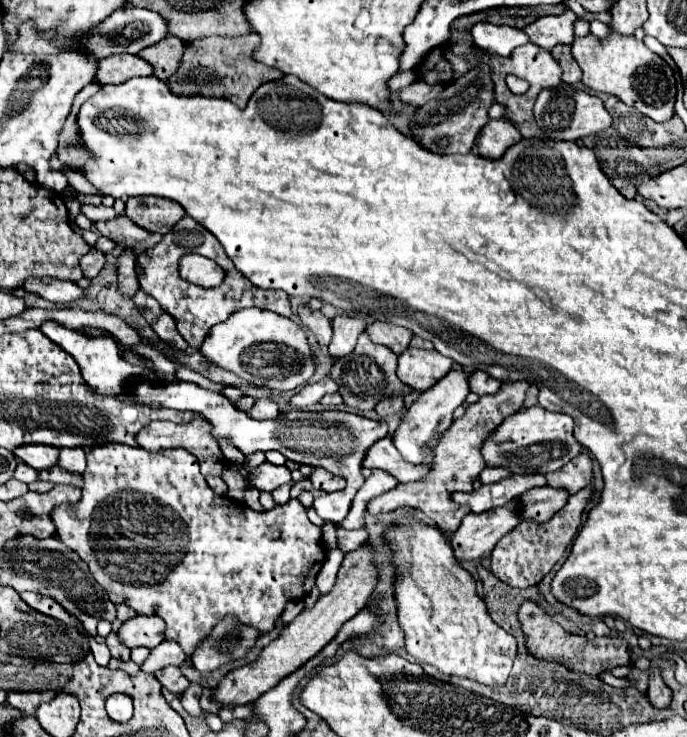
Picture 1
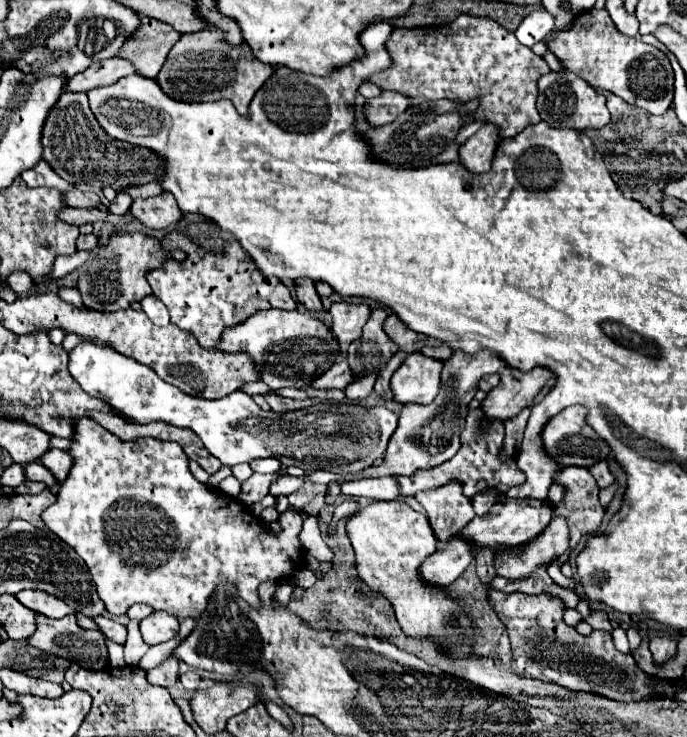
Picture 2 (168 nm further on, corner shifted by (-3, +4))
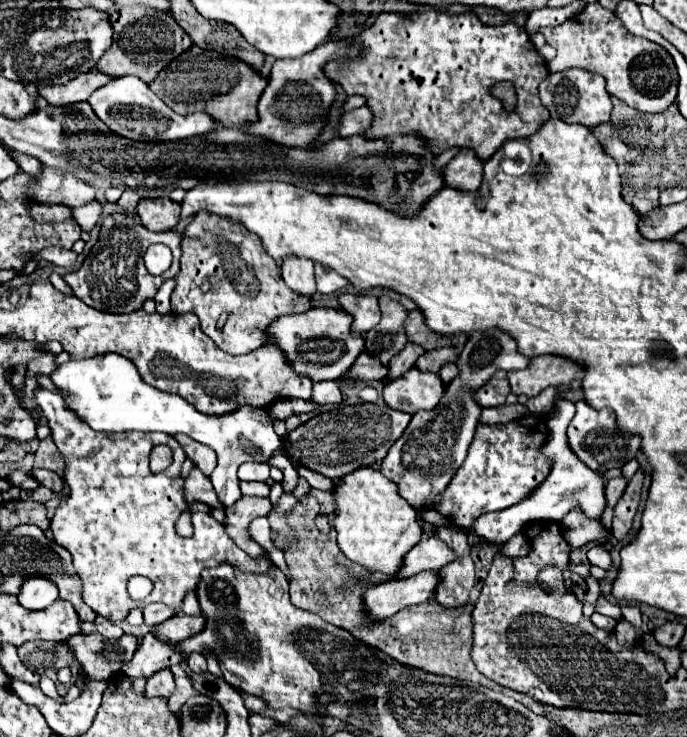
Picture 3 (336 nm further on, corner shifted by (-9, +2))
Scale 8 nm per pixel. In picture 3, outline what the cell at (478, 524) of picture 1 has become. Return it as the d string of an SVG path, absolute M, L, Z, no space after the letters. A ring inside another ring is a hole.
M417 573L409 579L385 581L381 585L369 587L363 593L365 615L371 623L379 623L395 615L397 611L429 601L439 583L437 573Z

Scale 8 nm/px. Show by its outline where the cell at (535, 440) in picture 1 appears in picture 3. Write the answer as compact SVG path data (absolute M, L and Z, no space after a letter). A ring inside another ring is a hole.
M585 401L575 403L577 411L569 425L569 447L571 451L593 471L609 471L613 467L623 467L631 461L641 449L641 437L633 433L625 433L615 423L615 413L611 409L593 409Z

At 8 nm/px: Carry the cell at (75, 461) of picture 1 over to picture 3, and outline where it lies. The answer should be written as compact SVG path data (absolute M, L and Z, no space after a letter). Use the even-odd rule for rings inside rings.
M33 469L31 471L31 477L35 477L43 487L49 487L51 491L61 491L63 489L63 479L53 473L53 471L47 471L47 469Z

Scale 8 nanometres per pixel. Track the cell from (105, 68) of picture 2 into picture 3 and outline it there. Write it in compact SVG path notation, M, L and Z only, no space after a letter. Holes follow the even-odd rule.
M95 69L89 73L81 73L73 77L73 81L67 81L65 85L45 85L39 87L37 93L43 97L49 105L73 105L79 101L87 101L89 95L105 85L109 81L107 75L97 73Z

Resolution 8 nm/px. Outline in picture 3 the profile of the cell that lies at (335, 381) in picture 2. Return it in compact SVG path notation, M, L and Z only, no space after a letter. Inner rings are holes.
M361 353L343 381L347 381L347 379L381 381L387 377L387 373L389 373L389 367L381 365L381 361L377 361L377 357L369 357L369 353Z

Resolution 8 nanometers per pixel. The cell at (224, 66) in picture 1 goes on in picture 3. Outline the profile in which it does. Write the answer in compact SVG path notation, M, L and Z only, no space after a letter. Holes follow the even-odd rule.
M193 45L189 51L181 53L181 57L173 59L161 73L157 73L149 87L179 115L203 111L209 113L217 125L241 127L243 123L255 123L259 119L257 101L267 87L267 79L235 57L219 55Z

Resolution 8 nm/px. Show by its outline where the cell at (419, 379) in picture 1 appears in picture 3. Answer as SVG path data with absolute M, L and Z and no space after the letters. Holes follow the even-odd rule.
M413 367L383 387L383 401L391 409L413 415L421 409L431 411L441 401L443 391L445 387L439 375Z

